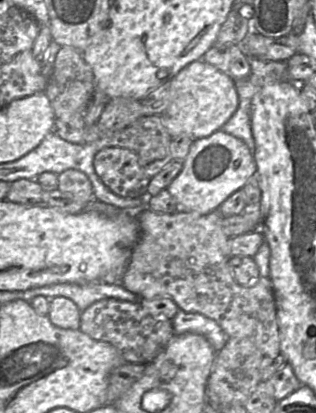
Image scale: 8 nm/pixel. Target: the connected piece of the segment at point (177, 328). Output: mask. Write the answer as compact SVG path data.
M179 309L172 324L174 335L186 333L202 335L209 341L216 353L221 351L229 338L216 321L200 313L188 313Z

